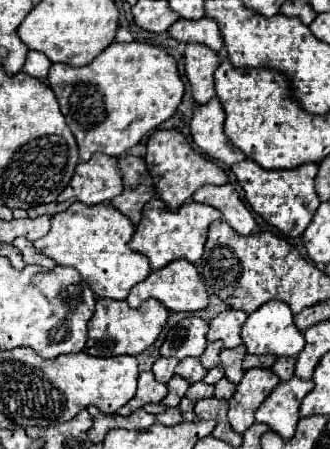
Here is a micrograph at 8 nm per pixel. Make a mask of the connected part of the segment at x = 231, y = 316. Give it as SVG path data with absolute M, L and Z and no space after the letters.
M226 310L218 314L214 320L210 320L210 330L208 330L208 342L222 340L224 348L236 348L242 344L240 338L240 328L246 320L246 314L240 310Z

